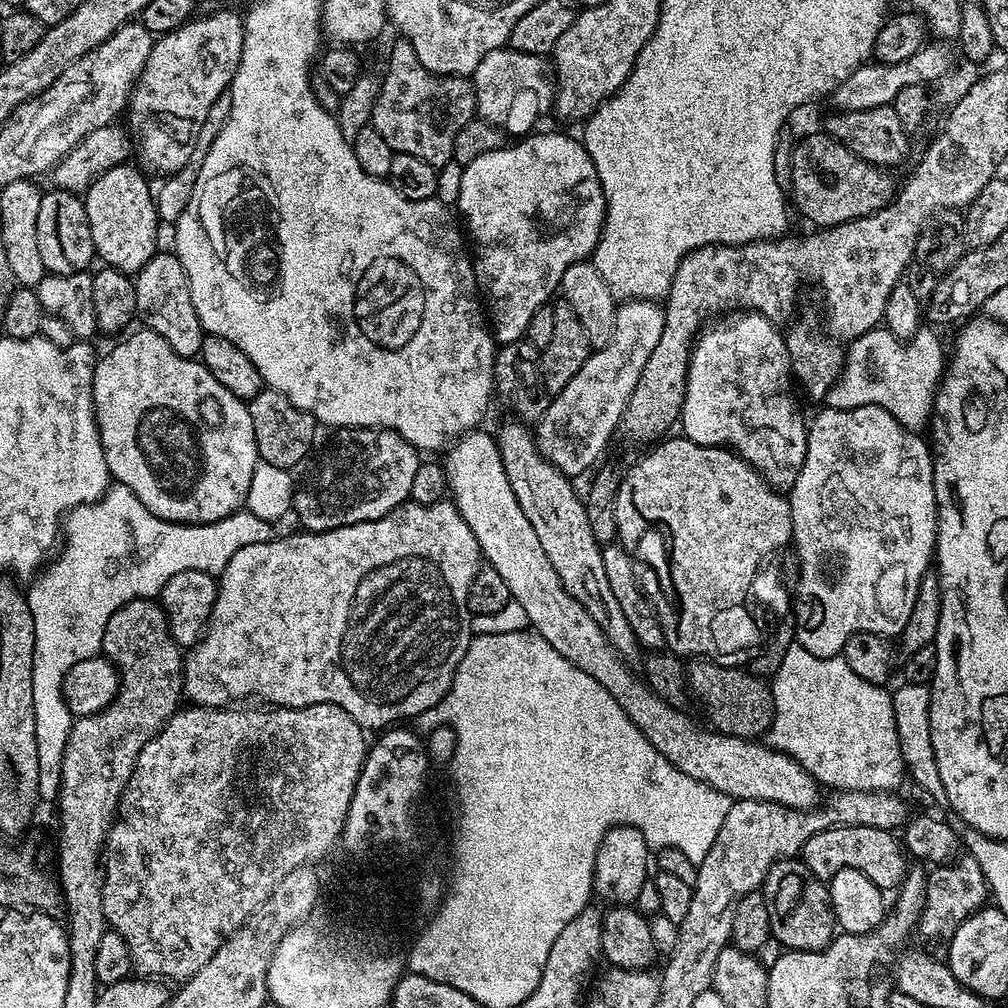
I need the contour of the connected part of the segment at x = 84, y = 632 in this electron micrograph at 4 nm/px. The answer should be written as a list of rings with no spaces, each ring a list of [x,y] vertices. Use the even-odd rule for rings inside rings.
[[[113,483],[100,499],[92,504],[79,504],[68,513],[62,524],[62,540],[68,543],[59,549],[60,557],[53,559],[31,581],[26,595],[30,602],[30,614],[34,614],[34,738],[38,742],[39,799],[55,801],[60,795],[60,771],[66,742],[70,738],[72,712],[64,697],[64,679],[70,670],[91,656],[101,655],[102,634],[110,614],[131,600],[159,597],[160,592],[182,570],[202,570],[219,574],[242,550],[242,546],[254,546],[254,542],[273,539],[273,521],[263,520],[246,510],[232,512],[226,518],[209,524],[175,524],[158,518],[124,484]]]

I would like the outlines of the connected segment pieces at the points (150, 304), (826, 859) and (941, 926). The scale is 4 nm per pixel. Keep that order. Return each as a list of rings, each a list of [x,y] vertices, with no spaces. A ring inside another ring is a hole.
[[[157,251],[156,255],[135,273],[136,315],[139,323],[147,331],[157,332],[180,356],[199,357],[200,347],[206,335],[202,322],[194,310],[194,302],[190,298],[188,275],[182,266],[179,256],[171,251]]]
[[[861,824],[833,826],[814,834],[814,838],[806,842],[802,859],[806,867],[822,881],[831,880],[834,874],[838,874],[838,870],[853,868],[862,870],[862,874],[866,874],[870,882],[885,890],[892,890],[899,886],[910,867],[906,849],[895,831],[887,832],[878,830],[874,826]]]
[[[969,854],[961,855],[955,862],[933,867],[927,873],[927,877],[926,902],[920,915],[918,928],[932,940],[948,942],[967,916],[972,916],[985,907],[990,889],[976,857]]]

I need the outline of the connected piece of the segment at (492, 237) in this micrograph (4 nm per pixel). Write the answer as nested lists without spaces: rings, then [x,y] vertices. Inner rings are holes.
[[[540,132],[537,136],[528,136],[525,140],[520,140],[517,144],[509,143],[498,149],[490,150],[489,153],[481,154],[469,164],[464,165],[462,174],[462,190],[460,191],[460,203],[458,205],[459,215],[464,215],[463,223],[466,225],[466,232],[469,237],[476,239],[476,252],[474,248],[474,267],[476,269],[476,282],[479,291],[486,297],[486,312],[490,317],[490,327],[492,335],[497,345],[503,346],[521,339],[527,333],[530,318],[534,318],[534,310],[538,310],[543,304],[549,303],[553,298],[552,291],[555,293],[560,286],[562,274],[570,266],[574,266],[580,260],[588,260],[592,251],[596,248],[596,243],[600,241],[601,225],[584,224],[584,200],[592,204],[601,195],[600,178],[596,173],[594,162],[590,154],[584,149],[583,143],[572,136],[563,136],[560,132]]]

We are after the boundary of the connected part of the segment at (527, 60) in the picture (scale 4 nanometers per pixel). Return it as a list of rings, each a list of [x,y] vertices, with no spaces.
[[[510,46],[486,54],[470,76],[472,84],[476,87],[476,111],[479,119],[503,130],[510,129],[516,103],[523,95],[531,95],[536,107],[551,109],[554,104],[554,88],[550,83],[549,73],[548,76],[544,73],[544,63],[541,57],[519,52]]]

